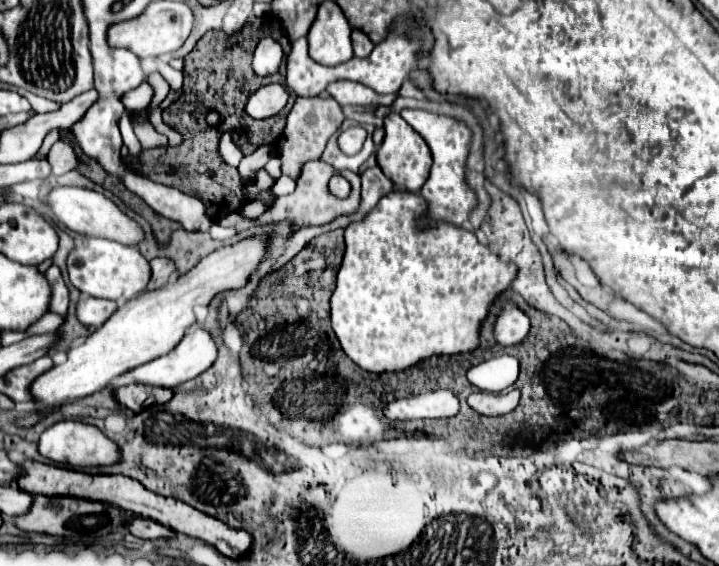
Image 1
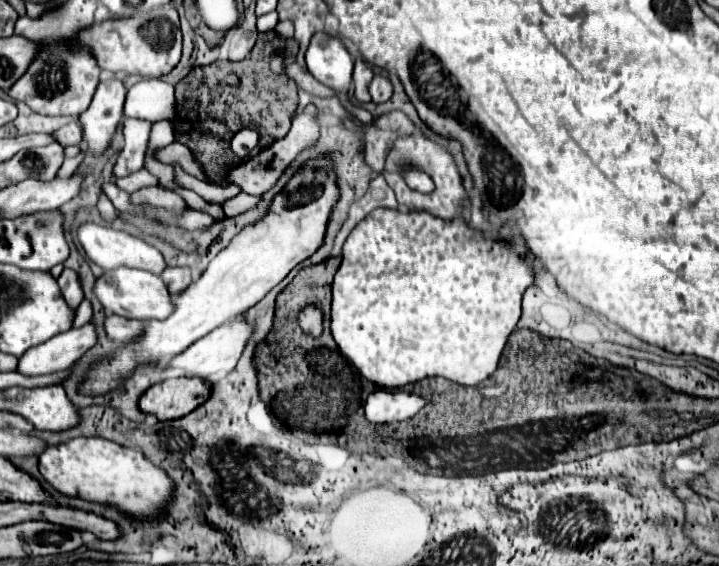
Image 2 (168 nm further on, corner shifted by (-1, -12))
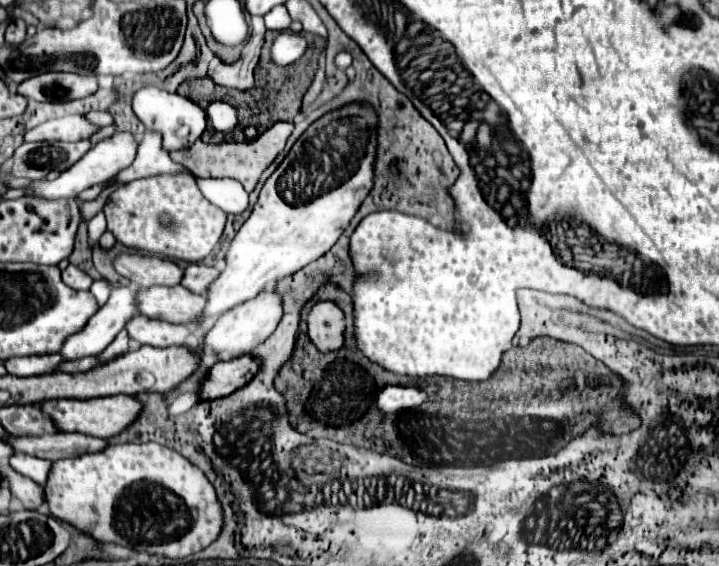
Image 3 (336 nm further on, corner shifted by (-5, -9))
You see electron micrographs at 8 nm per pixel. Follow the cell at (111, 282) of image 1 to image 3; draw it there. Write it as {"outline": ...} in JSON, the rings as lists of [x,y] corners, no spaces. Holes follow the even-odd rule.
{"outline":[[[182,285],[150,287],[138,291],[140,313],[170,323],[200,323],[206,297],[188,291]]]}

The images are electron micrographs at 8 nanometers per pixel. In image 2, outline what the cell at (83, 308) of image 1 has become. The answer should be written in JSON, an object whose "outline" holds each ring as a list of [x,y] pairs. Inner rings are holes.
{"outline":[[[108,314],[104,318],[104,330],[110,340],[132,342],[138,336],[138,332],[142,332],[142,322],[130,320],[124,316],[116,316],[116,314]]]}

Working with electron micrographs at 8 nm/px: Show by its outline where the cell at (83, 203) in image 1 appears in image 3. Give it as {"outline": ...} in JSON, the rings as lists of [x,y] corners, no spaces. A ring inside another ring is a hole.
{"outline":[[[120,255],[114,259],[116,271],[138,283],[140,287],[152,285],[178,285],[184,277],[184,271],[166,257],[142,257],[142,255]]]}

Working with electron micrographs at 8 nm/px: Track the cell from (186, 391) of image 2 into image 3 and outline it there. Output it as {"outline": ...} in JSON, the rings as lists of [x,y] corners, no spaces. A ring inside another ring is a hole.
{"outline":[[[246,353],[230,361],[218,361],[202,381],[200,399],[218,399],[244,387],[260,371],[260,359]]]}

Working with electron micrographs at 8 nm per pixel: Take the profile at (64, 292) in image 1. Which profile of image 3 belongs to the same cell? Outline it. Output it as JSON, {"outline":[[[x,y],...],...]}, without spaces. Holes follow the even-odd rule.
{"outline":[[[68,265],[64,271],[62,271],[62,281],[66,285],[70,285],[72,289],[78,289],[78,291],[88,291],[90,285],[92,285],[92,277],[86,275],[84,271],[76,269],[74,265]]]}

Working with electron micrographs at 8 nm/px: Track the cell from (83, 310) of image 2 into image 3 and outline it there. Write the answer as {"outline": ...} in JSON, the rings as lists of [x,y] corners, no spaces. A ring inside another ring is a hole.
{"outline":[[[106,279],[94,281],[92,287],[90,287],[90,293],[96,297],[98,305],[104,305],[108,301],[108,297],[110,297],[110,281],[106,281]]]}

